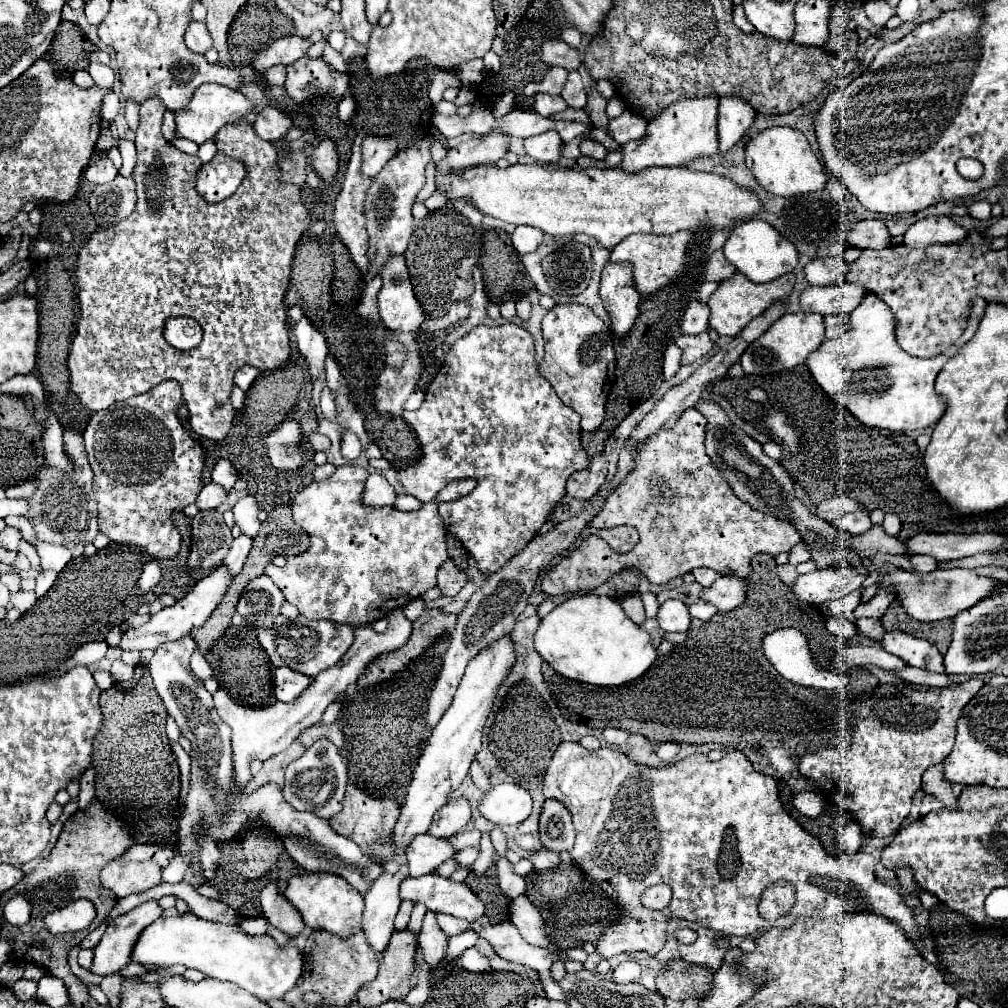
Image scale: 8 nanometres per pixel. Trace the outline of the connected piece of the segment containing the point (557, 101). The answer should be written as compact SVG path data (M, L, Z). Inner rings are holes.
M535 93L533 95L533 101L535 101L535 111L543 117L549 117L549 115L555 115L559 111L563 111L567 105L565 105L565 99L561 95L547 95L547 93Z

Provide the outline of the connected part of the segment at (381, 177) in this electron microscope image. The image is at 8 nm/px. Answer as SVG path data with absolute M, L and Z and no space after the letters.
M433 135L413 143L405 151L399 151L395 159L389 161L389 165L383 167L379 175L375 175L373 185L369 187L367 199L365 199L365 215L367 215L367 231L369 231L369 257L373 257L371 263L371 275L379 275L381 265L393 255L393 253L405 253L411 233L413 233L413 215L411 207L415 203L415 195L425 185L425 167L431 161L431 143Z

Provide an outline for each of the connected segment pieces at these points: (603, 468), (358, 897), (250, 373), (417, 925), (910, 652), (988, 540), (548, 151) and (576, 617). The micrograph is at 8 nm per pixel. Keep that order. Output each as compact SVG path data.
M601 453L601 455L591 457L591 463L585 471L577 471L569 477L567 495L587 501L605 483L605 477L607 477L607 457Z
M303 873L289 879L285 897L301 911L305 925L311 929L325 929L339 937L351 937L361 929L363 895L353 889L343 877L335 873Z
M245 367L245 369L239 369L237 371L237 377L235 377L235 385L243 391L249 391L249 387L253 385L253 381L257 379L259 371L253 369L253 367Z
M417 903L415 907L413 907L413 913L411 913L411 921L409 921L409 929L413 931L413 933L417 933L419 935L419 929L421 929L421 923L423 923L423 917L425 917L425 907L423 907L423 903Z
M893 631L893 633L883 635L881 645L887 653L903 659L907 665L921 667L921 669L927 669L933 673L945 673L941 653L937 651L935 645L931 645L925 639L917 639L907 633Z
M919 533L905 541L905 545L913 555L931 555L937 561L945 561L993 551L1001 547L1005 539L1007 537L995 533L971 533L971 535Z
M547 131L547 133L533 135L533 137L525 139L525 151L533 159L547 161L547 163L553 163L561 157L559 145L561 145L561 137L557 131Z
M573 595L541 619L535 633L537 653L563 677L595 687L621 687L645 675L657 659L657 647L647 631L633 623L617 599Z

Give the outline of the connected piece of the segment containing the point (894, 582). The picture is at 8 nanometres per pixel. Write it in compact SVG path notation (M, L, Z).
M891 569L887 575L879 577L879 581L881 581L881 587L897 587L897 599L901 601L905 611L917 621L951 619L957 613L971 609L981 599L985 599L1005 587L1005 583L991 579L991 577L981 577L973 569L939 569L939 571L927 573L927 575Z

